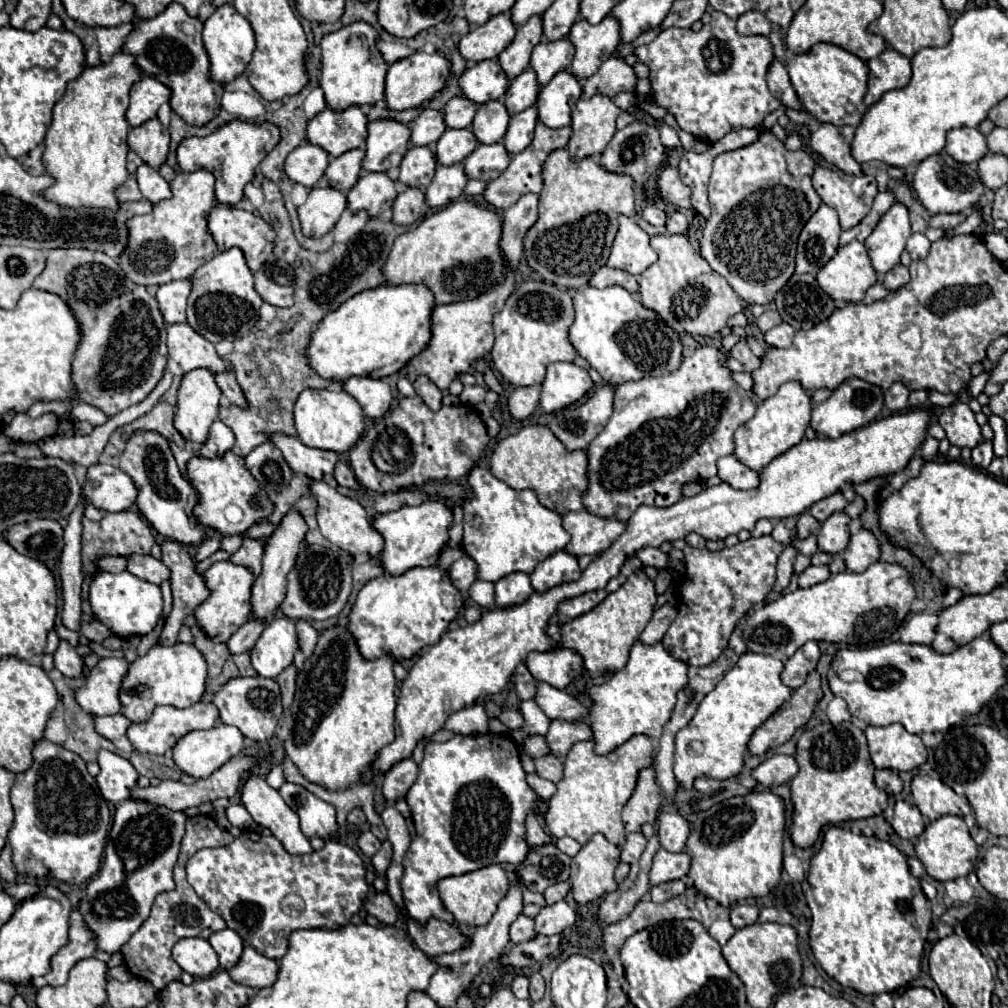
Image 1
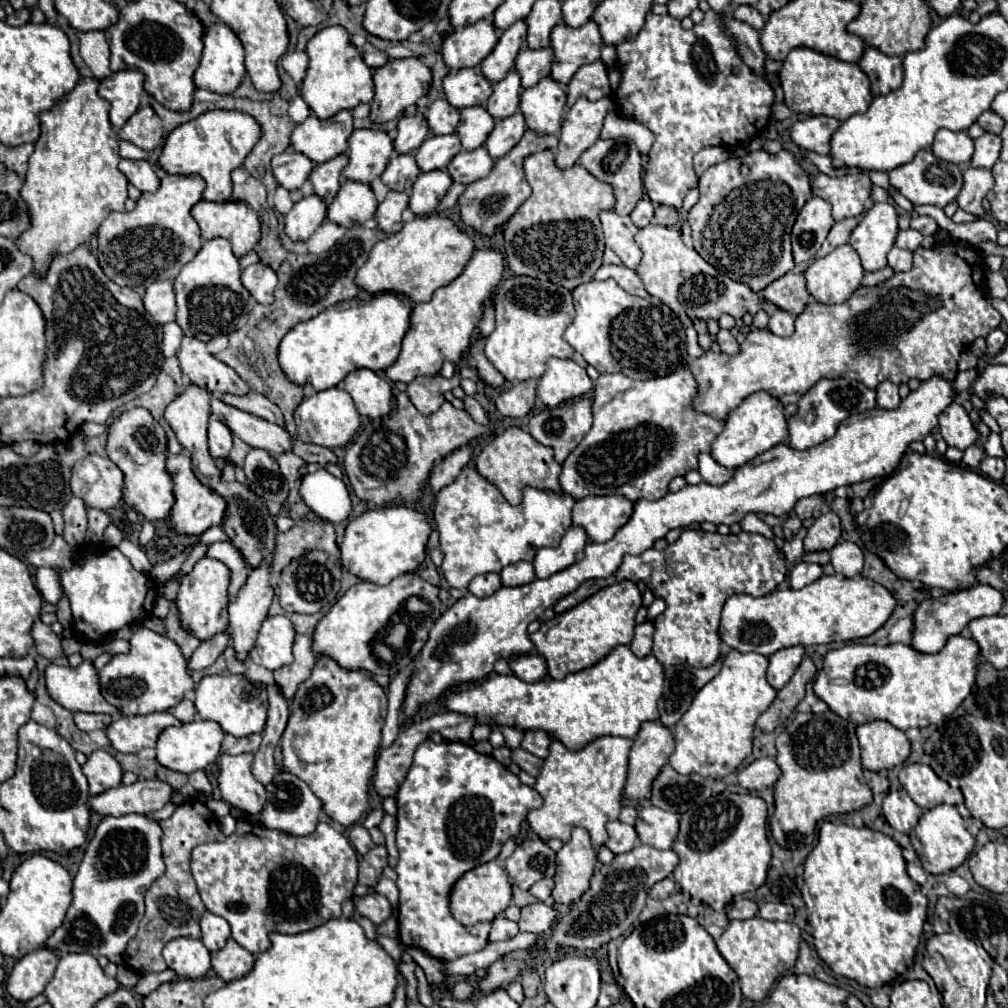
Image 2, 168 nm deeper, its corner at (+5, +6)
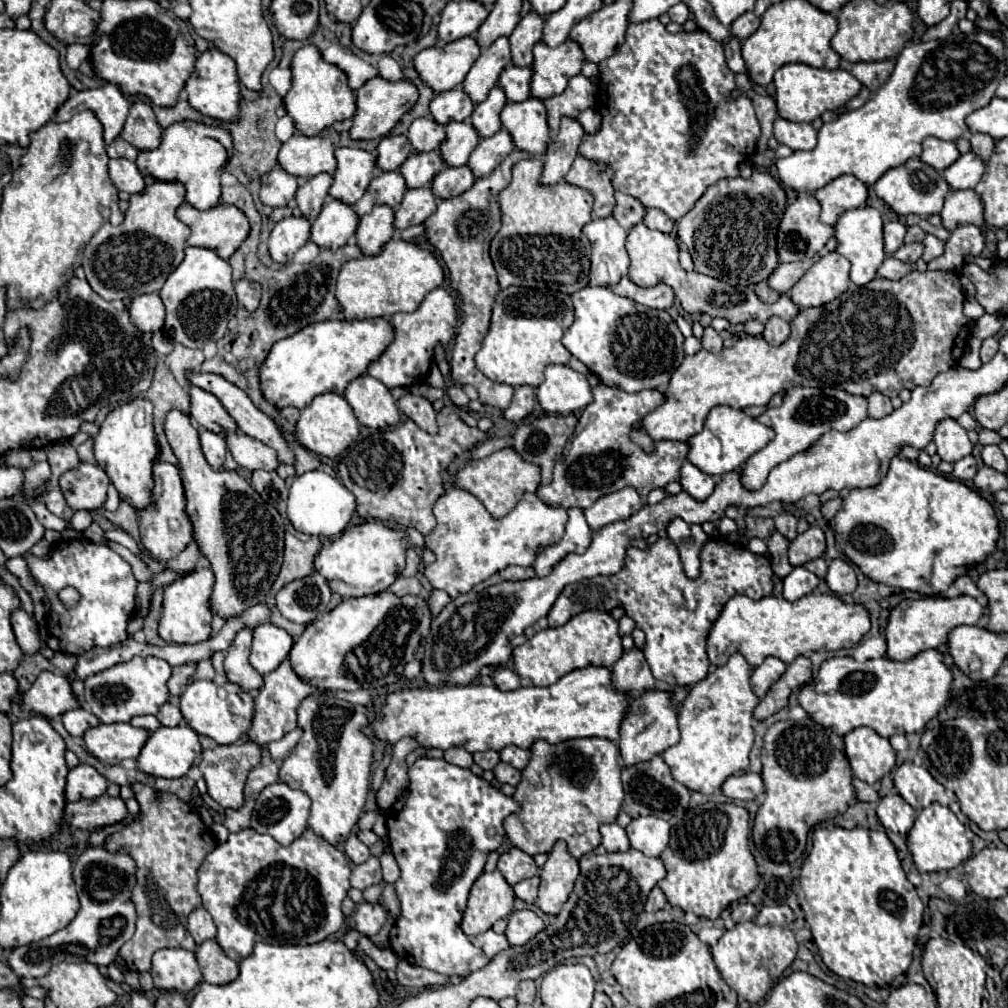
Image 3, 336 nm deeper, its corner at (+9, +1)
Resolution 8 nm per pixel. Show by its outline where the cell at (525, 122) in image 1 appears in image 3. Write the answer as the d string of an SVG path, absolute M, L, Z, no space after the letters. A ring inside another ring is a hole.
M498 131L492 137L480 139L478 147L472 151L468 159L468 167L476 179L490 175L504 159L514 151L514 143L510 143L510 135L506 131Z

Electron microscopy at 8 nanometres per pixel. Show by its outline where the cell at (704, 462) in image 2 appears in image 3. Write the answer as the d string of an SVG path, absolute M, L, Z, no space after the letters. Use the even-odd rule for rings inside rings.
M682 463L682 469L680 469L680 481L682 485L682 491L686 491L690 497L694 497L696 501L704 501L712 495L716 483L710 475L702 473L698 467L694 467L692 463Z

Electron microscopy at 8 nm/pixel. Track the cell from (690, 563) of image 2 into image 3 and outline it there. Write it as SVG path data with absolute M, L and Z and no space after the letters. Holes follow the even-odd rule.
M658 539L646 549L628 547L624 565L618 573L608 577L582 579L574 585L566 585L548 613L548 627L562 627L570 617L582 611L614 611L618 603L624 613L646 635L644 659L652 669L656 681L664 681L670 687L688 687L702 681L710 671L706 655L706 637L726 601L738 593L750 595L750 599L762 599L772 593L772 569L764 555L754 555L744 545L736 545L728 539L710 539L700 553L700 577L688 579L678 557L674 543Z

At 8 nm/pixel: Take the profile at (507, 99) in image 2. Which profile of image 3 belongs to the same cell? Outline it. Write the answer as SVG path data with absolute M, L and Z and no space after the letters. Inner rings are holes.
M496 85L494 89L490 89L488 97L474 107L470 115L470 123L480 137L490 137L502 127L498 119L498 111L502 111L504 105L506 105L506 95L502 95L502 89Z

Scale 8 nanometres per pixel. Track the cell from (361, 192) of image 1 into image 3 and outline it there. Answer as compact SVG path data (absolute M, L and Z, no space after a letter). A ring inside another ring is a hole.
M328 199L320 215L312 223L310 241L316 243L320 249L336 251L338 247L346 245L346 241L354 235L356 227L358 227L358 215L344 203Z

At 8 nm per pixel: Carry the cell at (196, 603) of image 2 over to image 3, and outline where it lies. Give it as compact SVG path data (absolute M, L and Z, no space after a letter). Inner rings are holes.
M194 569L180 575L164 589L162 615L158 621L158 635L170 643L200 643L212 633L210 629L210 587L214 587L214 573L210 569Z

